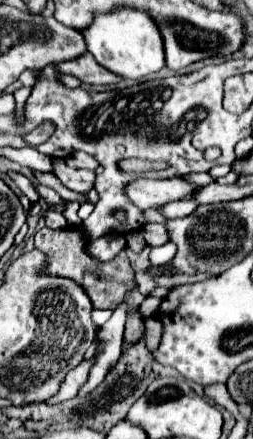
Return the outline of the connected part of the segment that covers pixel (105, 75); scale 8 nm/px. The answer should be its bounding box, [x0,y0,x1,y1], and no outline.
[57,52,121,84]

